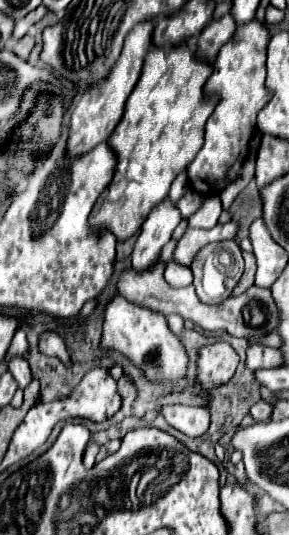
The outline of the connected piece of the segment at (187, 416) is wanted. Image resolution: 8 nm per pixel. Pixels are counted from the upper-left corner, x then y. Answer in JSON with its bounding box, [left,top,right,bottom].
[142,405,208,437]

